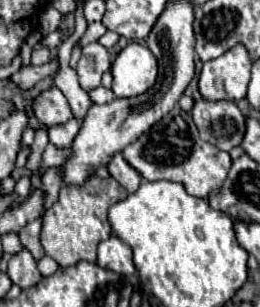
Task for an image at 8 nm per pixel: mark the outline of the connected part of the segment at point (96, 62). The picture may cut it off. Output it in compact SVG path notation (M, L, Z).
M90 43L82 47L82 55L76 67L82 89L98 87L102 73L108 69L110 69L110 57L108 57L108 51L100 43Z

